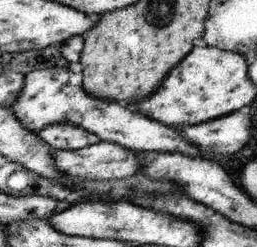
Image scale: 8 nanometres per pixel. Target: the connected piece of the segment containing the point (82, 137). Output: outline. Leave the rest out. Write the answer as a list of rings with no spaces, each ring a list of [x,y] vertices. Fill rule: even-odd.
[[[64,123],[44,127],[36,135],[40,137],[40,141],[48,143],[50,149],[58,149],[58,151],[80,151],[84,147],[100,143],[98,135],[88,133],[76,125],[64,125]]]

